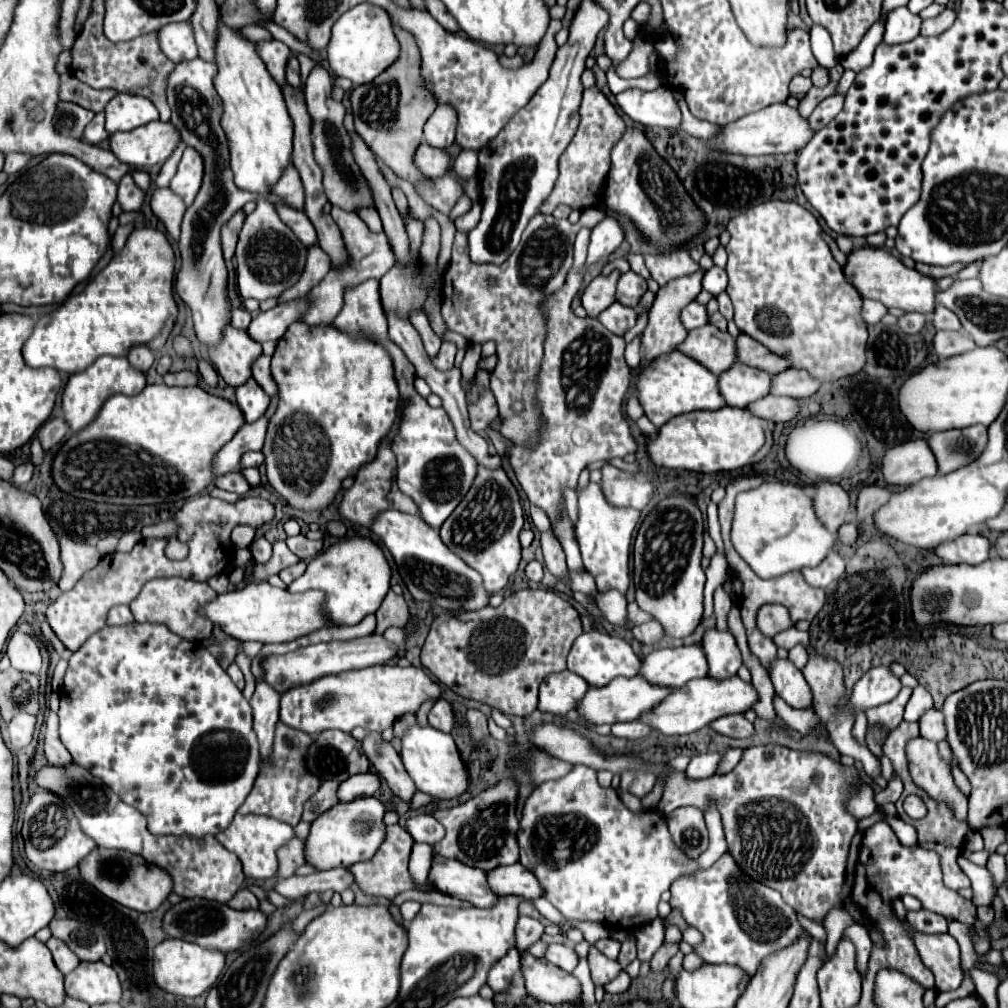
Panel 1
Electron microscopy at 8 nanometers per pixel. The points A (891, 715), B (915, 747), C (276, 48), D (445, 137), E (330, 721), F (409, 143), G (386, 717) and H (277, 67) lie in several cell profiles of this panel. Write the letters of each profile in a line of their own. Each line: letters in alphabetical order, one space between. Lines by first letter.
A
B
C H
D
E G
F

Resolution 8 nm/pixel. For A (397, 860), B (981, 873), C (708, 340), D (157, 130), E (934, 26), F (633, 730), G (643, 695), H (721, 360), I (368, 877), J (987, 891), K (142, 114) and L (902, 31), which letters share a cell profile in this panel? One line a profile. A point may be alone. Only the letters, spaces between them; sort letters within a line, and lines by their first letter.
A I
B J
C H
D
E
F
G
K
L

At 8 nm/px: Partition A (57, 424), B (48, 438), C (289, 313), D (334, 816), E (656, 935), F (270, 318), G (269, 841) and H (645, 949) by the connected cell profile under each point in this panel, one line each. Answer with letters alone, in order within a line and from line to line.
A B
C F
D
E H
G

